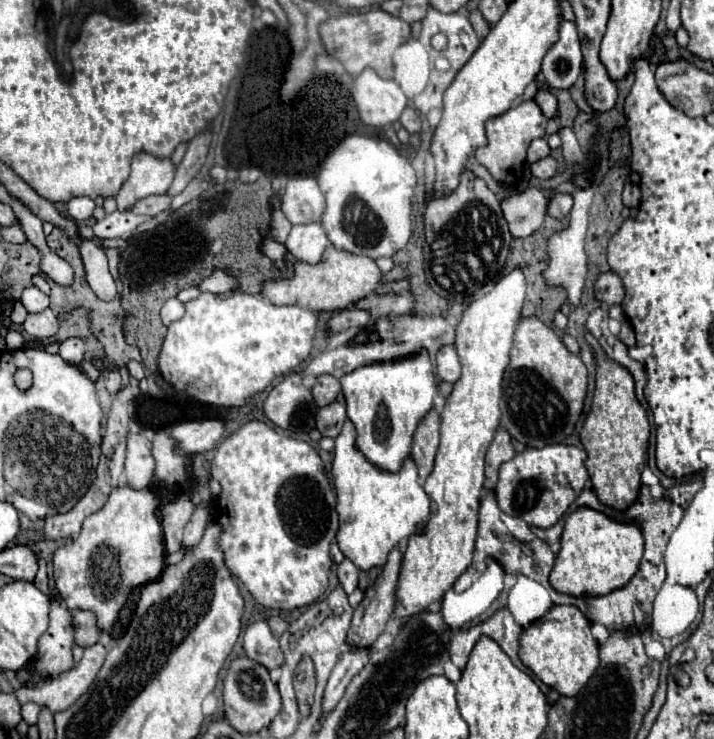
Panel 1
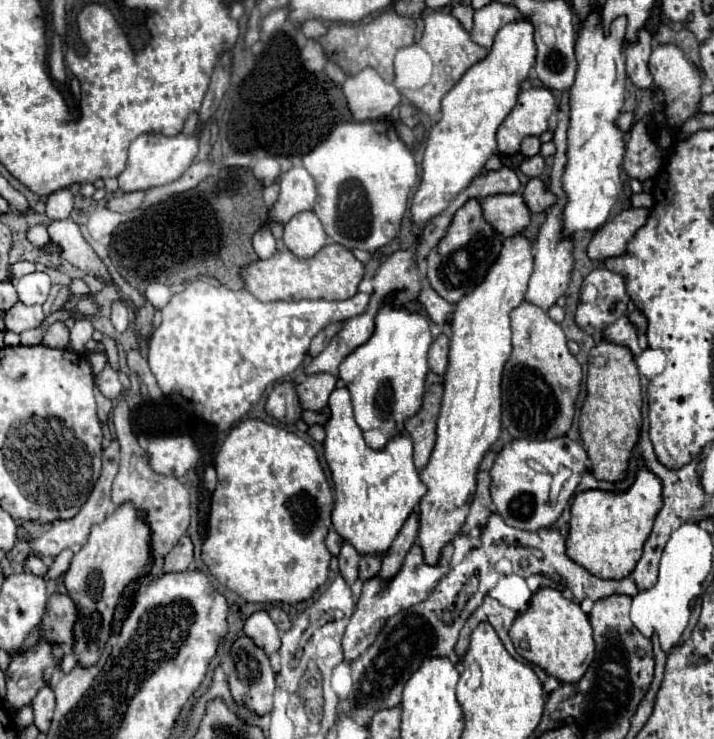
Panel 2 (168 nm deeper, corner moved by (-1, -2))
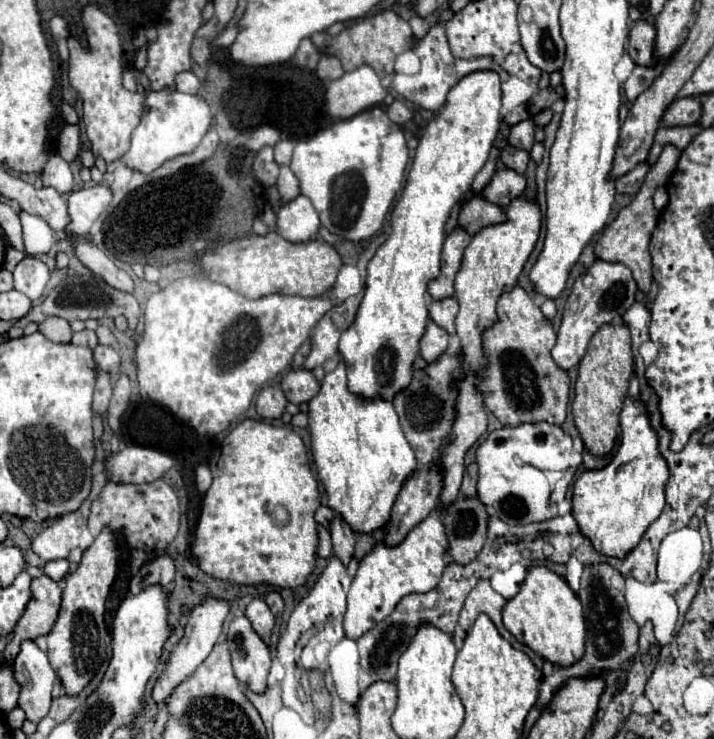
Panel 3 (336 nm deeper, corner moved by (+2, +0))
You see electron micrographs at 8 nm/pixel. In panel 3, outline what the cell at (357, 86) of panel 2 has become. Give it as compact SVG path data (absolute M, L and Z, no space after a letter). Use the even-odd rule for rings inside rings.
M359 66L353 72L345 72L339 80L329 82L325 112L335 120L351 118L381 106L385 94L387 88L381 84L377 72L369 66Z

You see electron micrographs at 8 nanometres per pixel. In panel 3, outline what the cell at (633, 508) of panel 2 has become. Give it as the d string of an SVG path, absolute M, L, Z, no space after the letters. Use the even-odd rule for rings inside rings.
M625 398L621 412L621 446L613 460L603 470L587 470L583 472L573 486L573 508L571 514L577 520L579 532L593 544L599 554L611 558L625 558L641 540L649 524L663 512L665 508L665 484L669 480L669 468L665 460L657 452L657 436L651 430L645 406L641 402Z

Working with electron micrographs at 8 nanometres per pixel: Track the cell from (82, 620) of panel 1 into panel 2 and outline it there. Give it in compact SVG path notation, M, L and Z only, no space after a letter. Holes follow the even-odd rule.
M52 594L46 604L46 616L40 622L40 638L56 644L72 646L72 626L76 622L76 606L68 594Z

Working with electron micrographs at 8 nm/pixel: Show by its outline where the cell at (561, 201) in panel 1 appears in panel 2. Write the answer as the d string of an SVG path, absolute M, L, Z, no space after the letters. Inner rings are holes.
M530 178L528 184L522 190L522 198L530 212L544 212L548 206L554 204L554 196L546 190L546 186L540 182L540 178Z

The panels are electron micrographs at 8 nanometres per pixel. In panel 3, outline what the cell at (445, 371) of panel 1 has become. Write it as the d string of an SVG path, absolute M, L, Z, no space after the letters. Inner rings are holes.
M429 322L427 330L425 330L425 336L421 338L421 356L423 356L423 360L429 362L429 364L437 362L439 356L447 348L447 338L449 338L449 334L443 328Z

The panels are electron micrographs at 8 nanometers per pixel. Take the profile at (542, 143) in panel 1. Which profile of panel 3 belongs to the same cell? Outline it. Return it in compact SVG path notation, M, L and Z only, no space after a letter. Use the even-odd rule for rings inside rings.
M523 120L521 124L515 124L511 128L511 136L509 136L511 146L521 148L521 150L531 150L533 142L535 142L535 136L533 136L533 122L531 120Z

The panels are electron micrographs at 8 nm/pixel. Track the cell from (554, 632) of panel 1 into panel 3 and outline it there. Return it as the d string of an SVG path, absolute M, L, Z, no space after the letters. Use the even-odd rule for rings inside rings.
M545 566L527 572L517 596L505 604L503 624L521 644L555 666L573 666L585 654L585 618L581 602L569 584Z

